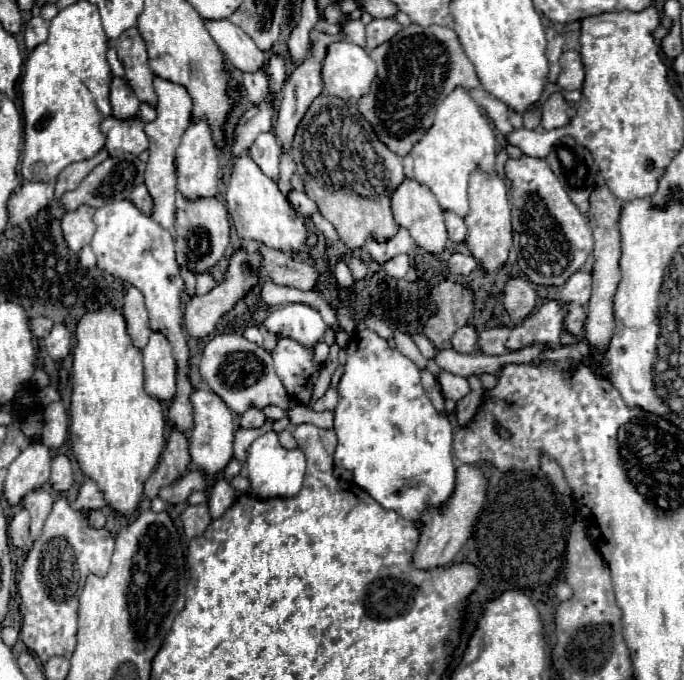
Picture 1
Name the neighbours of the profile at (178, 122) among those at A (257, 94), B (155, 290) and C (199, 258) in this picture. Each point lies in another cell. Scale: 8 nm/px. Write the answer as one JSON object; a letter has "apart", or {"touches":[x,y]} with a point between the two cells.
{"A":"apart","B":{"touches":[161,226]},"C":{"touches":[174,212]}}

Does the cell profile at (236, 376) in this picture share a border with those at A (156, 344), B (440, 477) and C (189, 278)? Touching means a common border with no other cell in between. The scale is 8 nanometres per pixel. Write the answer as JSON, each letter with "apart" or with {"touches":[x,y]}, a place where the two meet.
{"A":"apart","B":{"touches":[333,419]},"C":"apart"}

